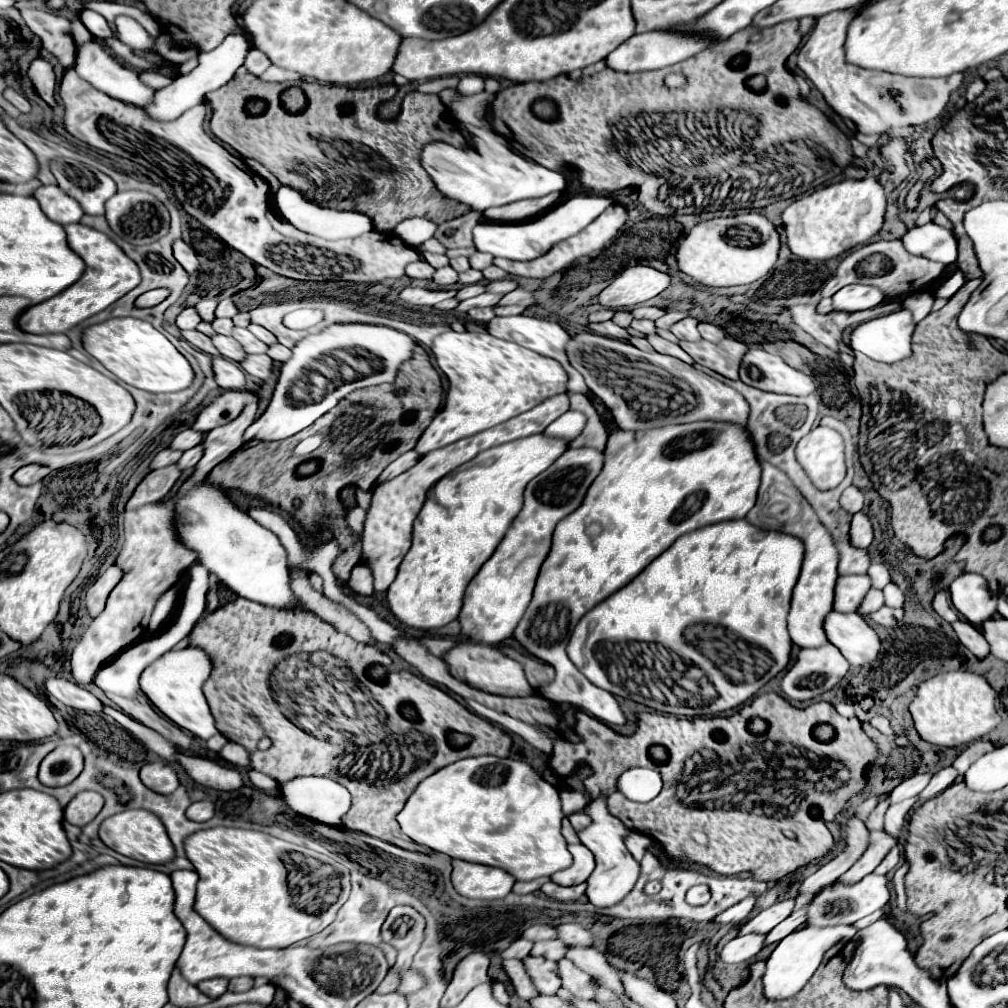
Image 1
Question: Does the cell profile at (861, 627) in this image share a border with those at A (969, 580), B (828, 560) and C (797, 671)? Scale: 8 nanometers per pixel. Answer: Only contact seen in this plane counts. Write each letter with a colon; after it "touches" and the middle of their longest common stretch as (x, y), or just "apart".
A: apart
B: touches (823, 627)
C: touches (840, 652)

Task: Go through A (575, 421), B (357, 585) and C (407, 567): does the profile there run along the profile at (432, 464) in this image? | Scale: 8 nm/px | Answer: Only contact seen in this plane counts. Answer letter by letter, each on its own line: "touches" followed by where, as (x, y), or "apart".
A: touches (554, 420)
B: touches (371, 576)
C: touches (442, 479)

